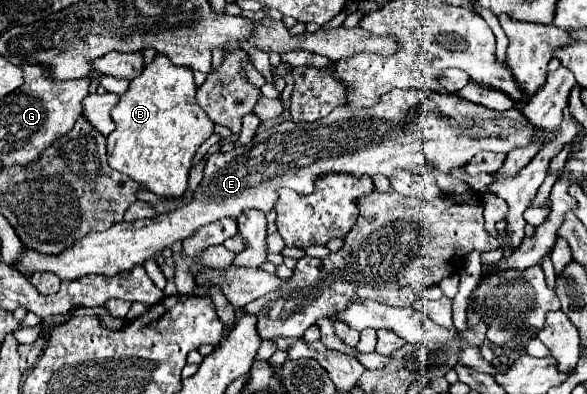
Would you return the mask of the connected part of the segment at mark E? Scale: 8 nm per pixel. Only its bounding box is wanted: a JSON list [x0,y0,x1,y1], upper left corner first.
[16,89,560,279]

